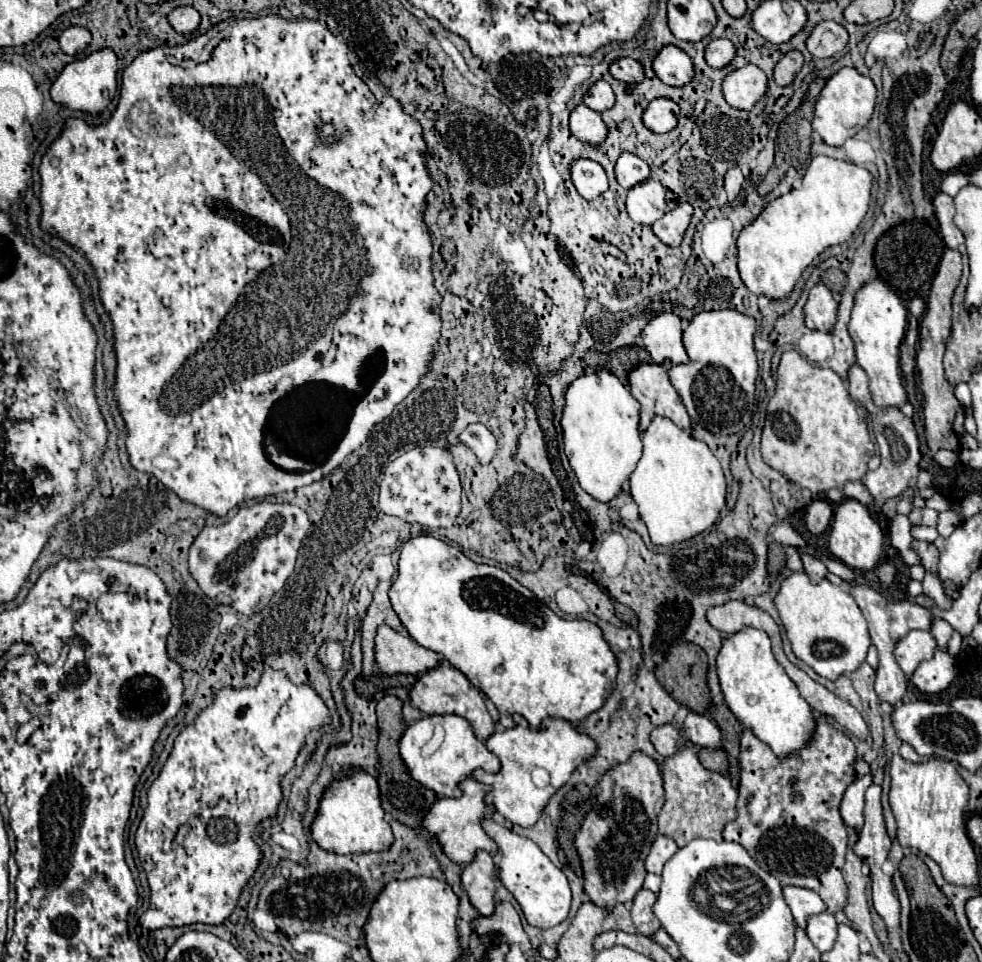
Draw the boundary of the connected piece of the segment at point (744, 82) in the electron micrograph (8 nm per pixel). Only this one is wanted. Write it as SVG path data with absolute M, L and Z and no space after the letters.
M756 65L736 69L724 79L724 97L730 107L750 111L768 91L768 77Z

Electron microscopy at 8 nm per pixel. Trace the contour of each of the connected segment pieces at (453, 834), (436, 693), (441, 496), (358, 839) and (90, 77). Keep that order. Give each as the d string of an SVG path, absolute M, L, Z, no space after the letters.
M468 777L460 783L460 789L462 789L462 797L460 799L438 799L428 815L424 817L424 827L436 835L444 847L444 853L458 865L468 865L474 861L474 855L478 849L484 849L488 851L490 855L496 855L498 853L498 845L484 833L480 821L482 819L492 819L492 815L496 813L494 805L492 803L486 803L486 795L490 791L488 785L484 783L478 783L474 777Z
M438 665L436 669L426 671L416 681L416 685L410 689L410 701L424 715L460 715L460 717L468 719L474 733L476 733L476 737L480 741L486 741L494 733L494 721L492 721L492 717L488 713L482 691L478 691L460 671L456 671L452 667Z
M416 447L386 467L380 483L380 509L406 523L448 529L460 515L460 491L462 487L456 467L452 465L452 455L440 447Z
M354 771L340 779L340 783L336 783L336 787L320 801L318 817L312 823L312 837L322 849L342 855L390 849L394 835L390 823L384 819L378 781L366 771Z
M102 49L92 53L90 57L82 61L74 61L64 67L64 71L58 75L50 89L50 97L54 103L64 105L72 111L84 111L84 113L102 113L108 103L116 95L116 73L118 73L118 59L112 49Z

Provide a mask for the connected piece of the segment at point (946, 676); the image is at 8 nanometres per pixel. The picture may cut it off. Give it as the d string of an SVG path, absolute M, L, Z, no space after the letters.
M936 651L936 655L924 661L912 675L912 683L922 693L940 693L944 691L956 675L954 657L944 651Z

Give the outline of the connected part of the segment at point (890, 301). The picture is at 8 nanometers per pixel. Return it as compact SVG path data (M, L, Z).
M874 279L866 283L856 293L848 331L856 345L858 365L866 371L870 379L872 399L884 411L890 407L900 409L902 405L908 403L908 393L904 387L902 371L900 371L900 343L906 335L906 325L908 325L906 317L908 317L906 307L900 303L900 299L882 279Z

